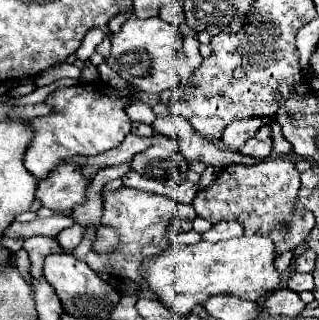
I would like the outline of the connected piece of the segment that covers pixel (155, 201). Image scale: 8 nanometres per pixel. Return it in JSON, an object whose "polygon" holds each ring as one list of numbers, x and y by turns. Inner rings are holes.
{"polygon":[[126,186,120,190,114,190,114,192,106,192,104,194,102,226,116,228,116,232,120,236,118,248,108,256,100,256,96,250,92,250,92,244,96,240,96,228,88,228,82,232,82,240,72,250,72,256,84,260,98,274,108,272,120,280,134,280,142,286,142,290,148,290,148,284,144,280,140,280,138,268,144,258,166,250,166,246,170,244,168,228,170,228,170,220,174,214,176,214,176,200,172,200,168,196,148,194,148,192,142,192,136,188,126,188]]}

